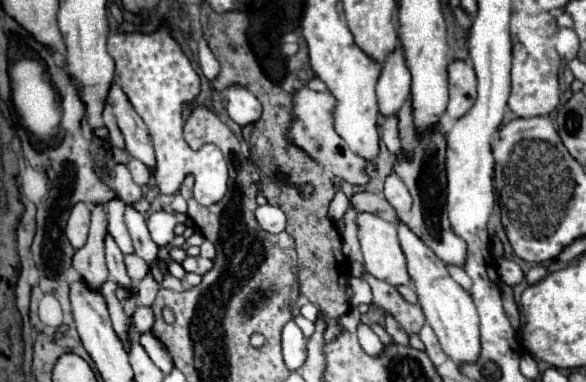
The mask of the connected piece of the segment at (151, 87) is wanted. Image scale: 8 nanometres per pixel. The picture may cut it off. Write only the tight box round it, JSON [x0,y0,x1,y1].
[108,27,200,195]

